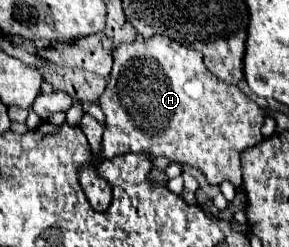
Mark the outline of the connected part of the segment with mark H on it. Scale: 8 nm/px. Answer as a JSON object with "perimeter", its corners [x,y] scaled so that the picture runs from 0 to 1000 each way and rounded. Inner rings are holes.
{"perimeter":[[[540,142],[526,158],[429,174],[394,198],[394,263],[381,336],[346,393],[346,433],[367,466],[367,522],[353,547],[353,636],[332,652],[388,644],[429,619],[526,619],[533,636],[574,636],[616,668],[657,668],[692,684],[727,749],[796,733],[817,765],[837,757],[830,619],[907,571],[907,506],[934,449],[893,433],[817,344],[775,344],[699,255],[699,223],[644,198],[588,150]]]}

